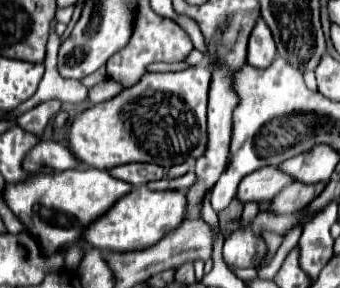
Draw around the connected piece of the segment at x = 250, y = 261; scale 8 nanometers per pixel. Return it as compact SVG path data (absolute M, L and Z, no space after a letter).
M241 230L241 234L233 234L223 244L223 260L233 268L253 268L267 252L265 240L249 234L249 230Z

